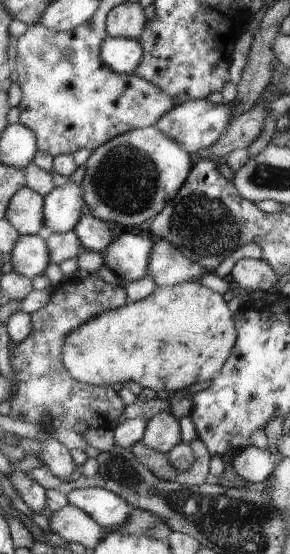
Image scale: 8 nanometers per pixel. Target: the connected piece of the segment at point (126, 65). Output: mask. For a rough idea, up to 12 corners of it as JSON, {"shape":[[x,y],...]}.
{"shape":[[108,36],[102,62],[114,72],[136,72],[144,58],[136,39]]}

